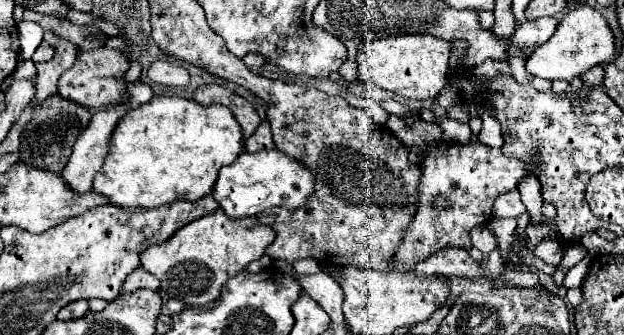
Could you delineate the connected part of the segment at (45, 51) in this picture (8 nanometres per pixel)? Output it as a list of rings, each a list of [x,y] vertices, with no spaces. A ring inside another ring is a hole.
[[[41,42],[41,46],[37,48],[37,52],[33,54],[33,62],[37,64],[37,62],[49,62],[49,60],[53,60],[53,56],[55,56],[55,46],[51,46],[51,44],[47,44],[47,42]]]

